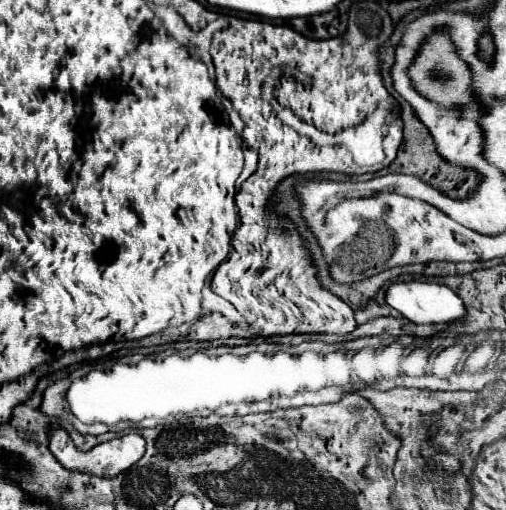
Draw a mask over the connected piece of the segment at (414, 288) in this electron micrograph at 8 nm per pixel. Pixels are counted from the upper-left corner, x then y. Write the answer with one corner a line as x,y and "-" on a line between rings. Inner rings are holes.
391,283
385,301
411,323
451,323
465,315
463,301
439,283

